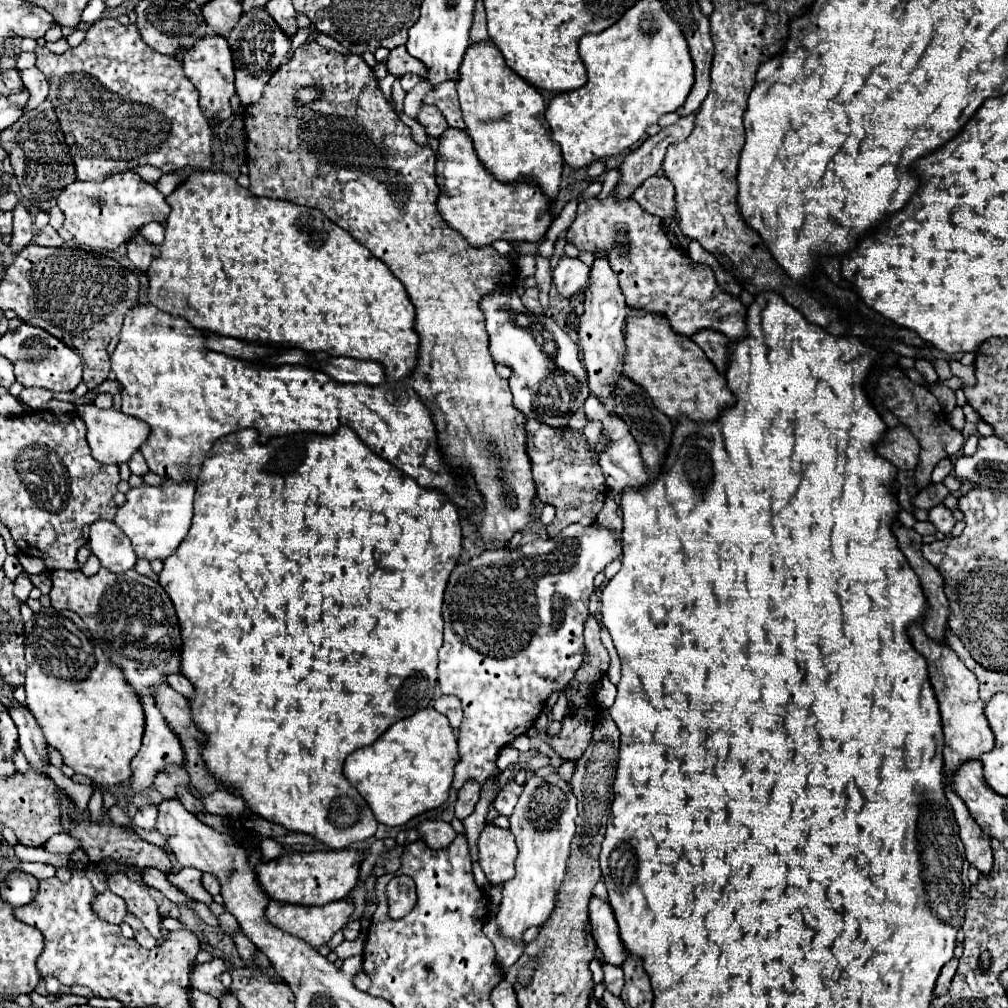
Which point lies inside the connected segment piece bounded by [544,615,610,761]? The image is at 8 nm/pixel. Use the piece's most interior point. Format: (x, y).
(577, 726)

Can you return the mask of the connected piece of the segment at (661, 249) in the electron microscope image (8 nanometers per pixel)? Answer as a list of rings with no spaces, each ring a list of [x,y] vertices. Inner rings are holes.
[[[610,195],[604,201],[580,201],[576,219],[568,229],[568,241],[580,251],[606,251],[628,307],[666,315],[674,333],[692,337],[698,331],[712,329],[724,333],[730,341],[740,341],[748,335],[746,307],[740,299],[722,293],[708,265],[692,265],[686,253],[672,247],[662,231],[662,219],[644,211],[634,199],[618,203],[618,199]]]

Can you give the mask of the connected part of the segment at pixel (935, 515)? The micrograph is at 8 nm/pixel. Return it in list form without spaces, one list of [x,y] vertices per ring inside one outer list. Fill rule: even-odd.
[[[936,505],[936,507],[932,507],[930,511],[928,511],[928,521],[938,529],[938,531],[942,531],[944,535],[950,535],[950,531],[952,531],[952,527],[954,527],[954,517],[952,517],[952,513],[950,513],[950,509],[946,509],[944,505]]]

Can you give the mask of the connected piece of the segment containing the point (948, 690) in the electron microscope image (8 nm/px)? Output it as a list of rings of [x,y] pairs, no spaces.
[[[912,623],[908,627],[908,637],[920,655],[924,655],[928,663],[928,677],[938,701],[940,719],[942,719],[942,733],[944,733],[944,769],[950,777],[964,761],[978,759],[982,753],[988,753],[994,747],[994,735],[988,727],[988,721],[984,717],[984,703],[978,697],[978,679],[970,669],[964,667],[964,663],[950,651],[946,643],[938,643],[930,639],[920,623]]]

